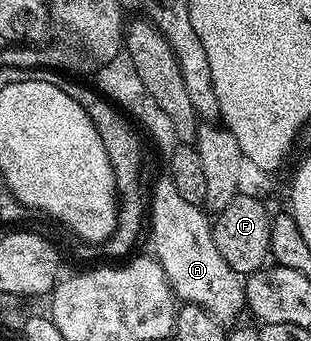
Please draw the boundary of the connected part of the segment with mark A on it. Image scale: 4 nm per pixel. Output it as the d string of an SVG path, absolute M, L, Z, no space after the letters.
M163 177L152 187L152 199L150 195L150 221L152 217L152 247L154 258L162 265L166 273L166 281L172 286L172 294L177 300L184 303L193 303L206 313L210 313L222 325L232 325L237 322L240 310L245 310L244 279L239 273L226 263L225 258L218 253L212 236L213 220L206 214L203 206L184 200L174 186L171 177Z

